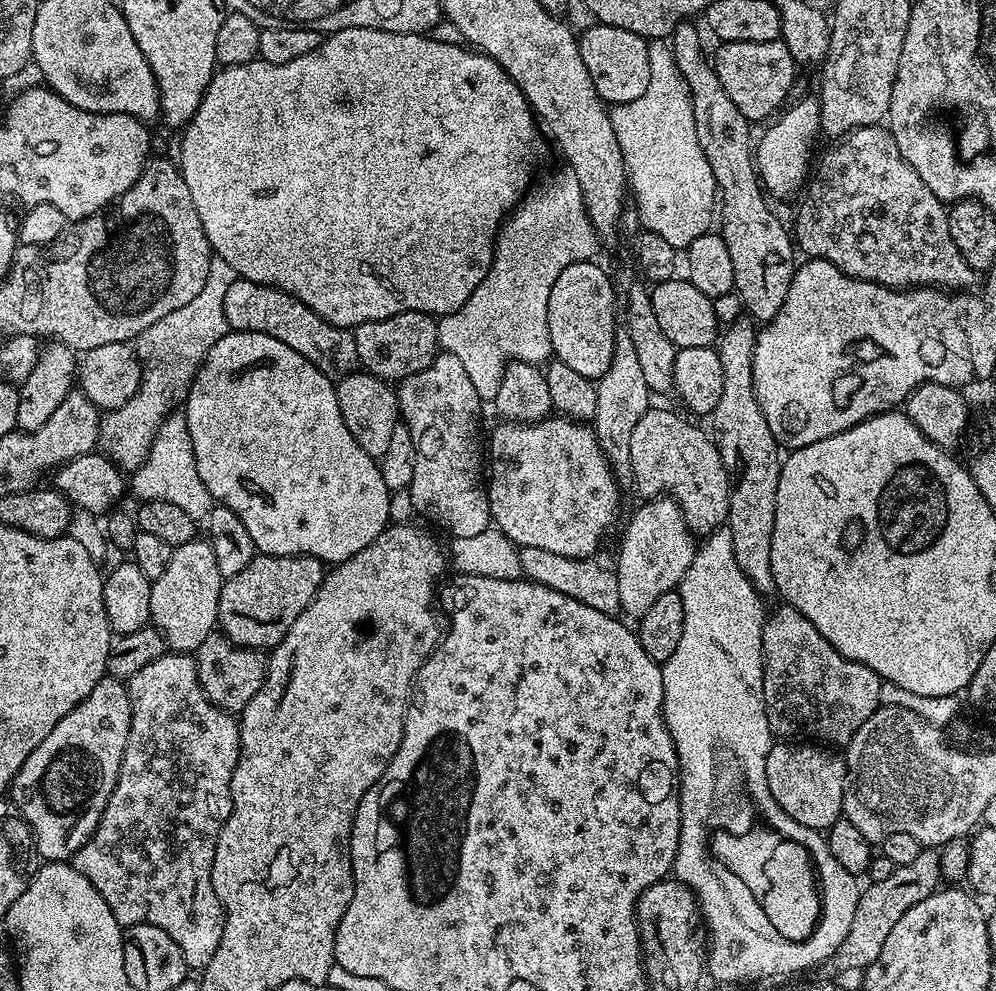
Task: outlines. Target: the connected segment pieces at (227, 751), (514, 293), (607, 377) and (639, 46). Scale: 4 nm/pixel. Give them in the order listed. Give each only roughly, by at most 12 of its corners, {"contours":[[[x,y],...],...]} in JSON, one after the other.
{"contours":[[[195,659],[126,681],[118,782],[70,863],[189,969],[240,755]],[[567,171],[500,225],[439,347],[495,401],[552,356],[550,286],[598,237]],[[616,333],[610,370],[596,384],[594,431],[617,473],[650,390],[634,342]],[[593,23],[579,37],[600,99],[632,102],[650,86],[649,41]]]}

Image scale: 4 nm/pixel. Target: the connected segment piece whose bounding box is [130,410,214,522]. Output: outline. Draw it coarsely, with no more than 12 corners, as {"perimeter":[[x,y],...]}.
{"perimeter":[[183,411],[165,416],[130,476],[137,501],[170,502],[203,521],[198,478]]}

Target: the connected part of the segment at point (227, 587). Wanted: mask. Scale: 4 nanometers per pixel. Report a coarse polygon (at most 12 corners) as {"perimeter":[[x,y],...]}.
{"perimeter":[[258,554],[225,579],[219,631],[271,650],[324,584],[312,556]]}

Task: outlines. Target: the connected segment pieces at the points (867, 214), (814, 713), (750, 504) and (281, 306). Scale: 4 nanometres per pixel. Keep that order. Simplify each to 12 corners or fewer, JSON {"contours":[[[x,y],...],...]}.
{"contours":[[[884,126],[815,165],[794,240],[903,290],[971,289],[948,208]],[[781,603],[764,621],[780,738],[846,746],[881,679]],[[757,321],[719,333],[711,435],[732,482],[726,527],[761,597],[782,448],[754,394]],[[269,284],[226,290],[231,331],[270,334],[333,382],[360,368],[349,329]]]}

